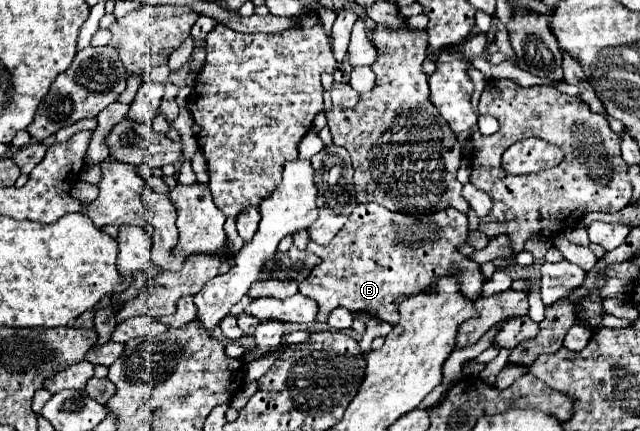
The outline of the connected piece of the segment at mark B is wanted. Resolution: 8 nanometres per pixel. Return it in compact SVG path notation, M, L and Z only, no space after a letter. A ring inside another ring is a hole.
M360 203L328 245L308 243L306 251L316 253L322 263L300 283L300 293L318 303L320 321L326 321L332 309L346 307L352 313L368 313L390 325L398 323L396 299L400 295L408 299L416 293L434 289L438 275L456 277L460 293L476 301L482 297L484 275L476 261L458 251L466 239L468 219L454 208L412 217L406 213L392 213L378 203ZM452 269L458 271L450 273Z

